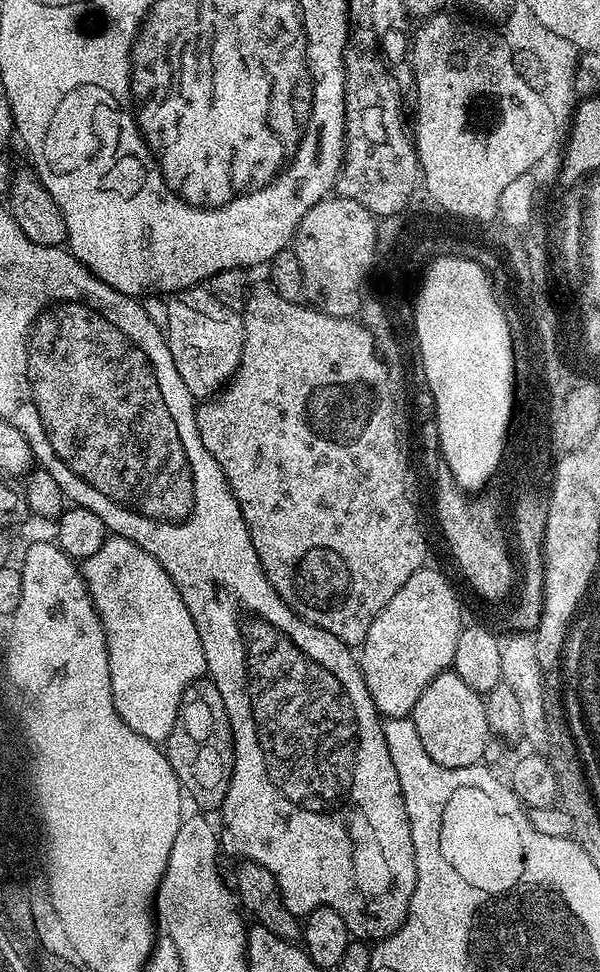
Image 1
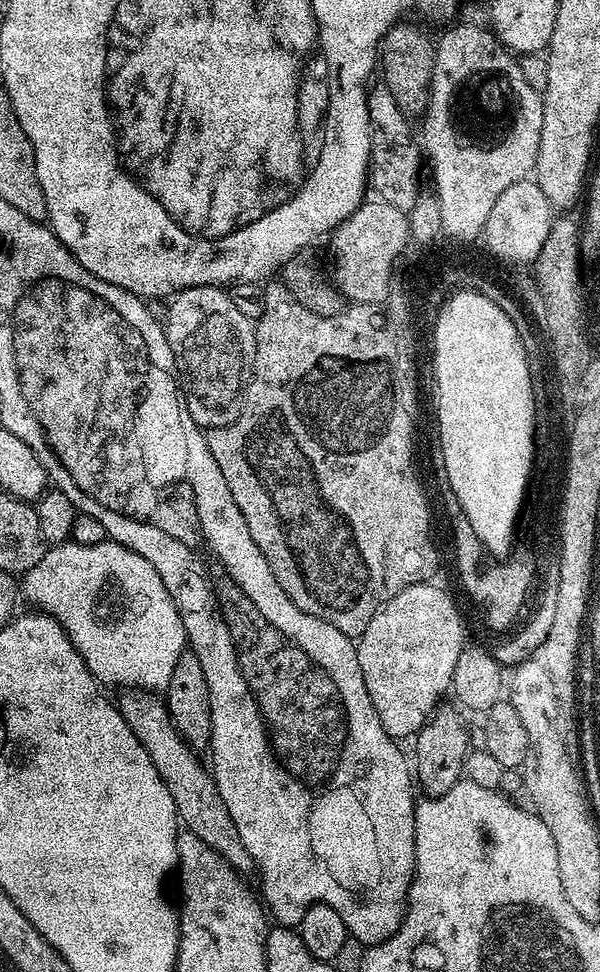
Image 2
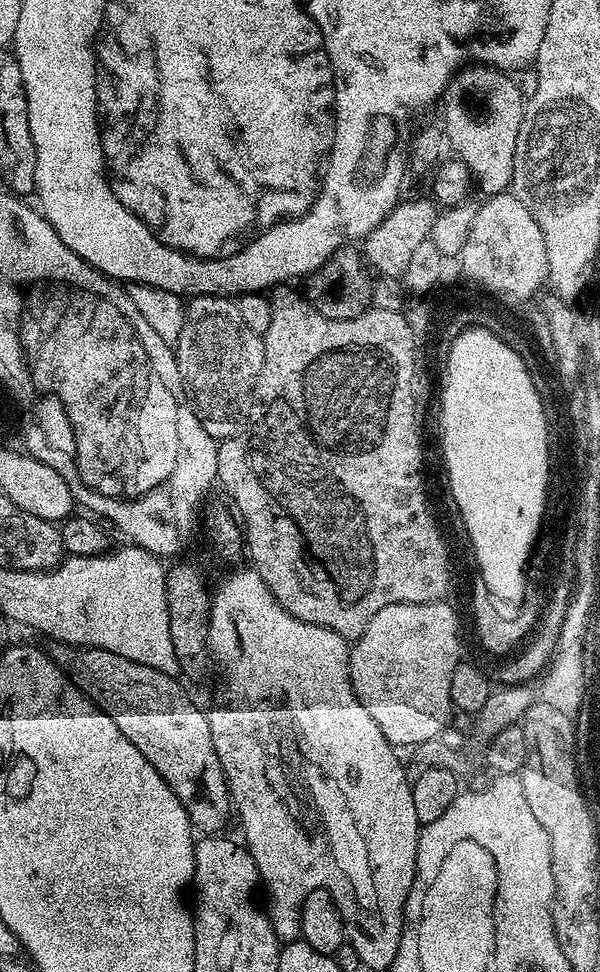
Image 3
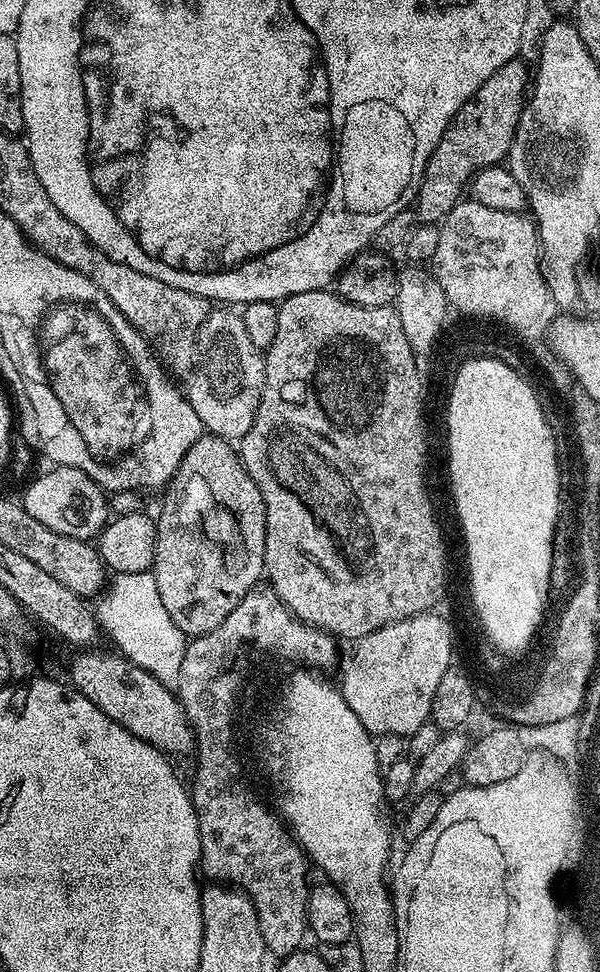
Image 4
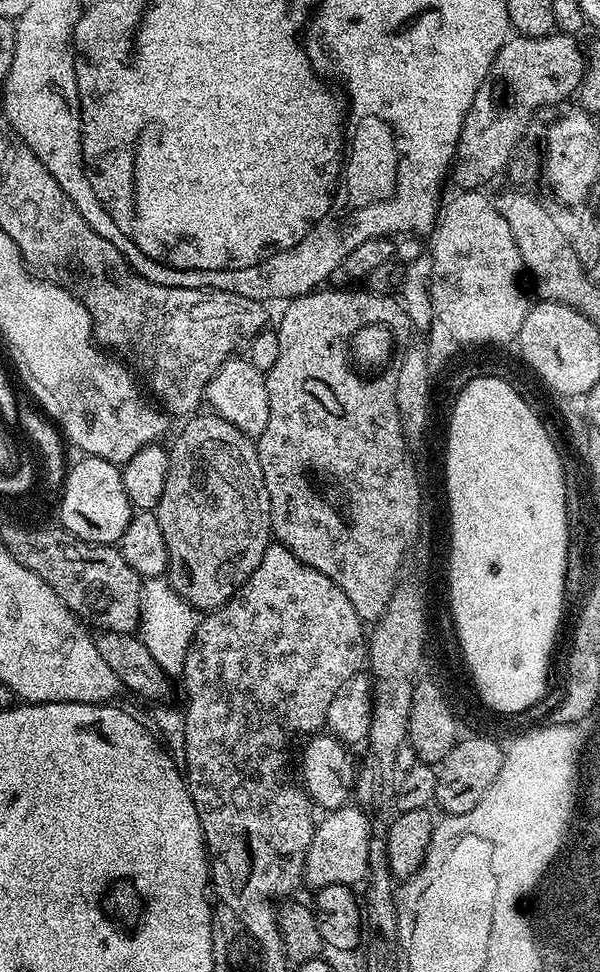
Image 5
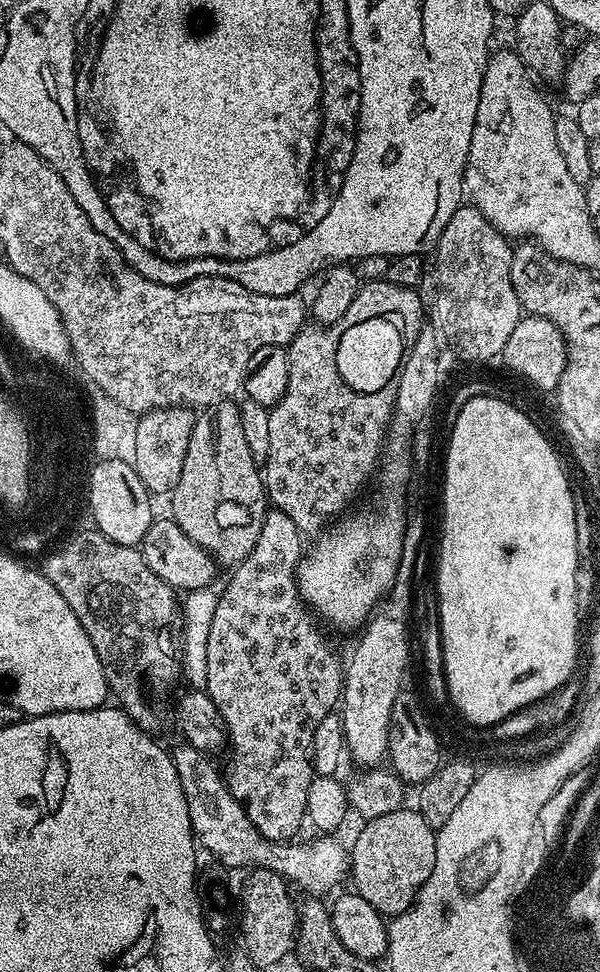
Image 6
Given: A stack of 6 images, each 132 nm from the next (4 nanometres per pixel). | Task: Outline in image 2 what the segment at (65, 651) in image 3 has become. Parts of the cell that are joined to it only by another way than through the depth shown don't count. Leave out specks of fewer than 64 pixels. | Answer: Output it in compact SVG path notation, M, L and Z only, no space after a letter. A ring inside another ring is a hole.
M128 690L123 695L124 697L118 700L122 718L125 724L130 726L130 730L138 738L138 742L142 742L146 754L150 754L150 762L154 762L154 770L158 770L162 782L166 782L166 786L170 790L170 798L174 798L179 823L187 831L194 833L198 838L202 838L202 842L206 842L206 846L210 846L210 850L218 853L235 872L247 874L249 871L251 873L254 865L250 858L250 850L246 850L246 845L242 843L242 838L238 835L236 827L234 827L234 818L230 818L230 814L222 802L222 794L218 794L218 786L214 782L211 771L206 767L205 761L203 764L196 757L199 755L182 739L178 734L178 730L172 725L167 703L159 695L147 690Z

